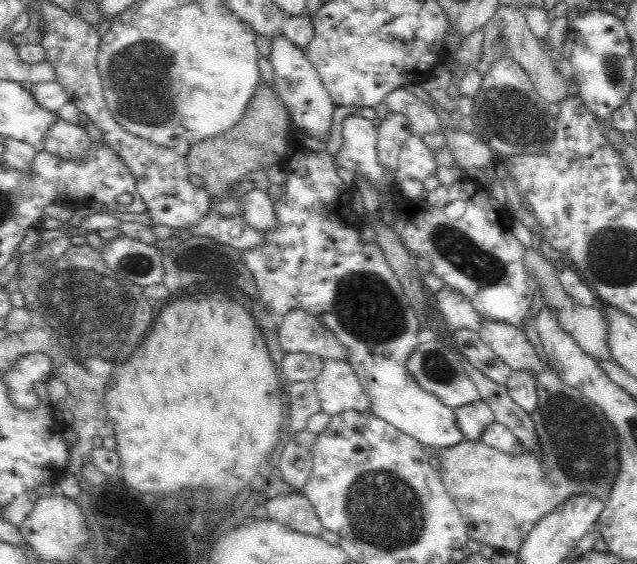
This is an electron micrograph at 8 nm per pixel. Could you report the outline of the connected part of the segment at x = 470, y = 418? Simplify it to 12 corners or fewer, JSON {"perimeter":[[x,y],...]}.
{"perimeter":[[481,399],[454,412],[465,440],[479,440],[494,421]]}

